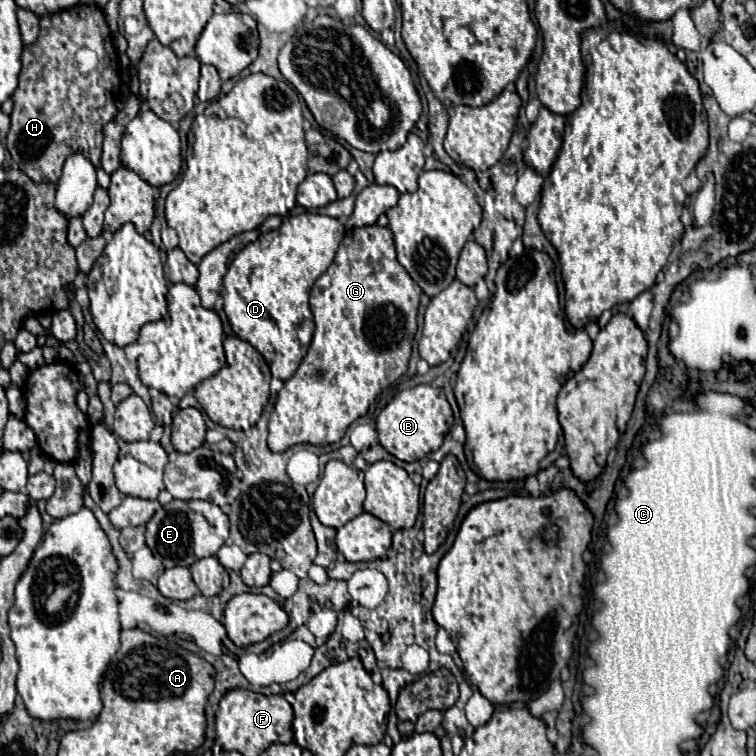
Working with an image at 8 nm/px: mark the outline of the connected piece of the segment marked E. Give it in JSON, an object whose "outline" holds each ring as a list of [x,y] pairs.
{"outline":[[[172,499],[164,511],[156,513],[146,525],[146,543],[164,563],[164,567],[184,565],[190,567],[196,559],[212,557],[228,539],[228,517],[210,501],[180,501]]]}

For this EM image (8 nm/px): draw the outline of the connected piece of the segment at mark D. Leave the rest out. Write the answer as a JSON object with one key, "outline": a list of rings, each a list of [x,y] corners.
{"outline":[[[300,213],[288,217],[278,229],[248,243],[230,263],[224,277],[224,313],[232,331],[254,345],[266,359],[274,377],[286,381],[304,359],[314,333],[308,305],[310,287],[330,267],[344,237],[344,225],[328,215]]]}

